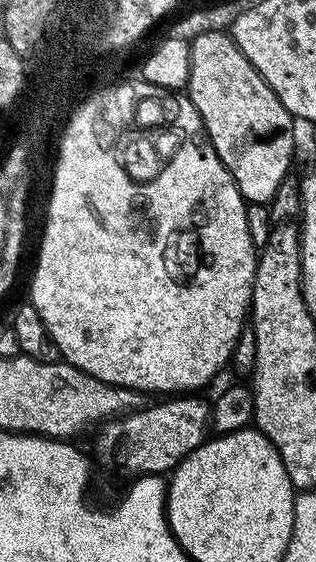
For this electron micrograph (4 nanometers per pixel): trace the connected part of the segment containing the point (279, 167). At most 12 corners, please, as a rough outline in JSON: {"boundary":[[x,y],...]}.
{"boundary":[[222,28],[188,96],[242,197],[287,181],[296,122]]}

